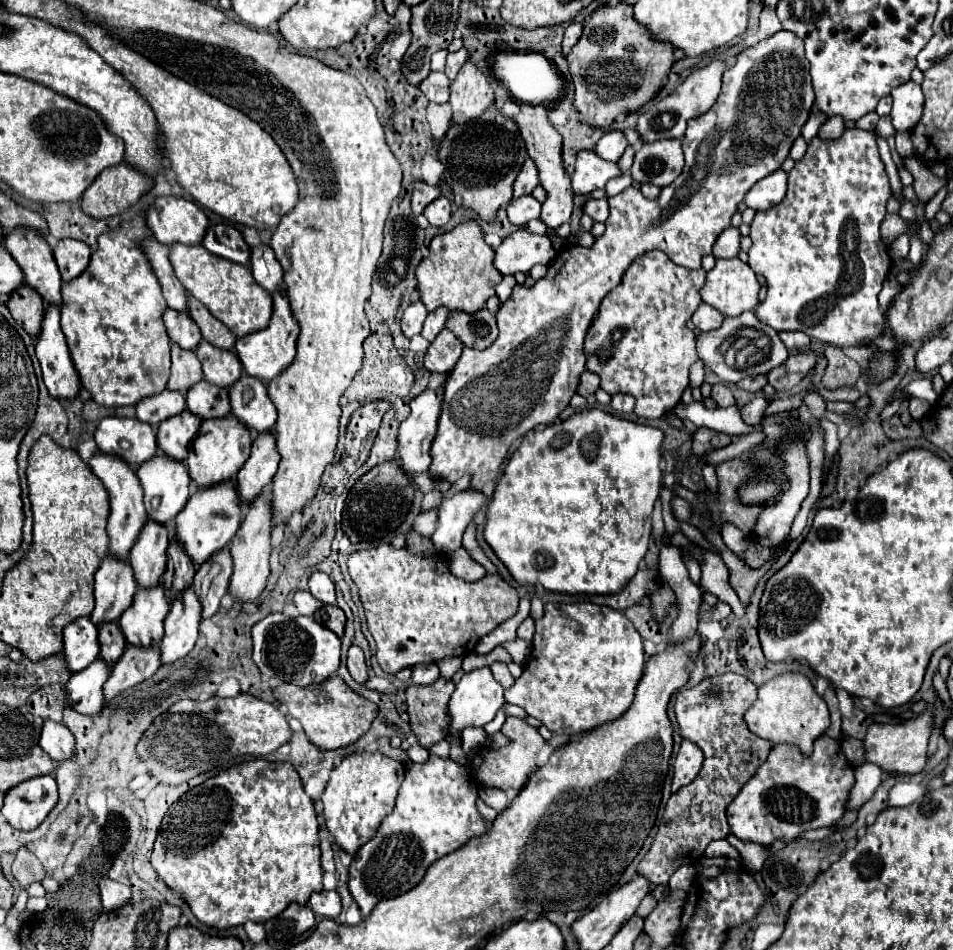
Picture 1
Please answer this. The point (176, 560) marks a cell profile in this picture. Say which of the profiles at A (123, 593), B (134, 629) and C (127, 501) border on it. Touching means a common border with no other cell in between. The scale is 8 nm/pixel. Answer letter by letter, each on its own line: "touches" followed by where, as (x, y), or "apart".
A: apart
B: touches (165, 589)
C: apart

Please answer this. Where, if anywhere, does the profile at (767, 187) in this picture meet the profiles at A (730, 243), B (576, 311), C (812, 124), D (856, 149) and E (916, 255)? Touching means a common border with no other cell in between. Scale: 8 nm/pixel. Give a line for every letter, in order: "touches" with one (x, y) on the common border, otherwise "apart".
A: apart
B: touches (758, 181)
C: apart
D: touches (781, 200)
E: apart

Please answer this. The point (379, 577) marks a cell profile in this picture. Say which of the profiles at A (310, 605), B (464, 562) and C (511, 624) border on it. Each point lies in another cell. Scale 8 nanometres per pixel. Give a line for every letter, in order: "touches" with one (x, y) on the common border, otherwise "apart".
A: apart
B: touches (458, 576)
C: touches (499, 624)

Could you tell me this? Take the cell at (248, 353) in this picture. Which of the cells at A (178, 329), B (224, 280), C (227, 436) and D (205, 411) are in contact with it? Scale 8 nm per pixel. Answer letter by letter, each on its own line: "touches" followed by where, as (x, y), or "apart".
A: apart
B: touches (266, 325)
C: apart
D: apart

